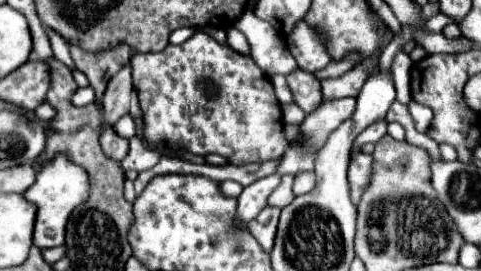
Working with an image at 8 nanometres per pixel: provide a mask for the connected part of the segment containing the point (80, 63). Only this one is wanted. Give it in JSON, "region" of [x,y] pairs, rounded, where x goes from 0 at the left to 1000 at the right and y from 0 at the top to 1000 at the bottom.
{"region":[[[148,166],[143,181],[156,225],[156,247],[181,277],[185,314],[193,321],[202,365],[220,332],[222,299],[243,262],[252,262],[252,247],[260,247],[277,210],[277,181],[264,166],[247,166],[227,188],[210,188],[210,196],[181,196],[160,166]]]}

